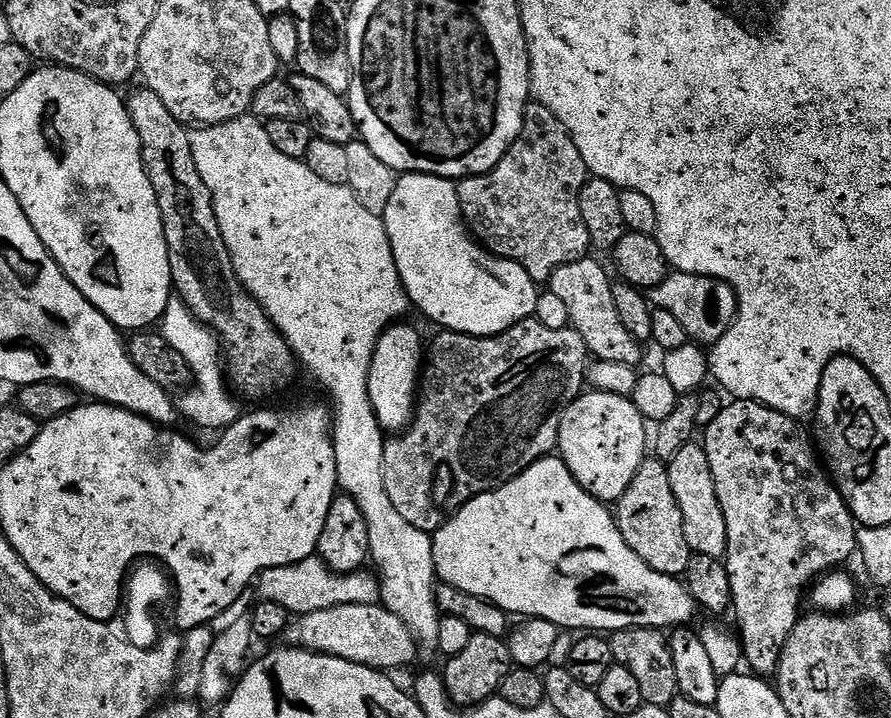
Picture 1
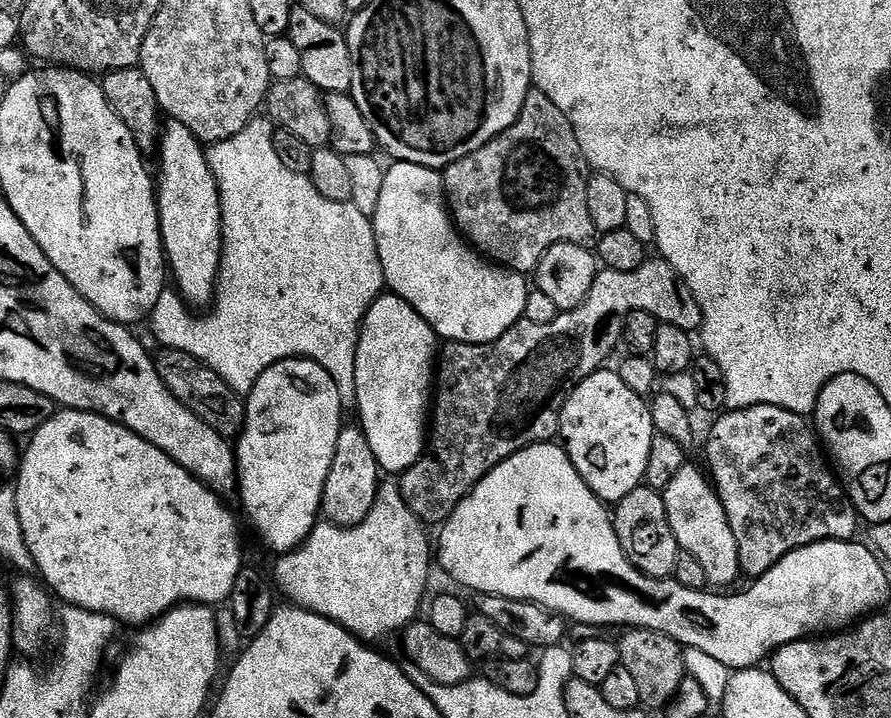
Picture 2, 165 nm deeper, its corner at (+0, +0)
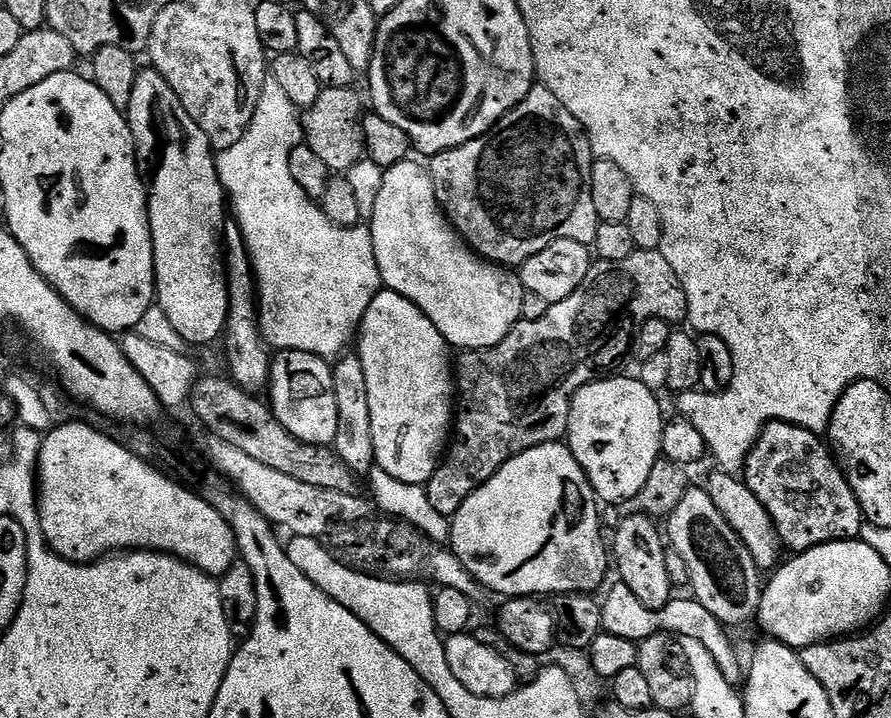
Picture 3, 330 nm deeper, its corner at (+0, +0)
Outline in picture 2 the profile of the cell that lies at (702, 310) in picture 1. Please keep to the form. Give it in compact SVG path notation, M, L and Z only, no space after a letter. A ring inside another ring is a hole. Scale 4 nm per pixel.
M663 258L649 259L629 273L604 268L597 271L590 294L577 308L561 312L547 326L538 326L529 320L519 320L502 338L489 344L458 344L448 342L439 349L434 373L434 403L430 408L430 431L426 447L418 462L399 477L400 493L410 510L425 525L443 525L452 511L506 458L535 444L546 444L557 439L560 415L568 395L590 374L601 371L608 355L621 347L624 320L632 311L646 311L660 324L678 326L689 334L696 334L703 326L703 312L690 286Z

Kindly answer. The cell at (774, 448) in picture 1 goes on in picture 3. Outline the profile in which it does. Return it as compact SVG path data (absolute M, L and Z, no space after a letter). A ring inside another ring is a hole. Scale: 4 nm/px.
M769 420L767 426L760 432L760 437L757 438L756 444L749 451L742 469L742 479L745 484L750 486L750 490L754 490L754 498L758 498L758 502L762 502L762 506L766 506L777 538L787 551L789 548L789 553L799 554L811 548L817 548L819 544L829 544L835 540L855 540L859 537L860 527L866 522L863 511L859 506L859 500L855 497L854 490L848 485L848 479L844 476L844 469L840 467L831 447L817 433L806 430L797 424L787 424L781 420Z

